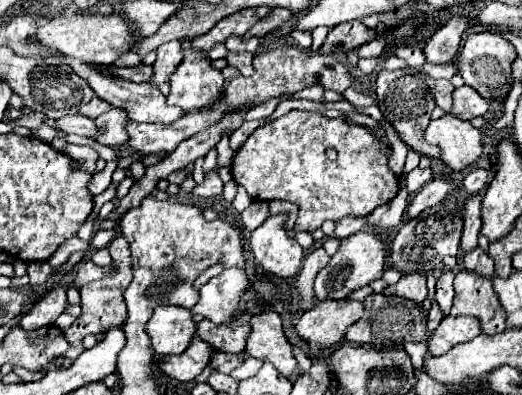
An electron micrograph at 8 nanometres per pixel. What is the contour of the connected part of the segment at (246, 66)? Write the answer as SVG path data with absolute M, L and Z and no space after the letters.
M228 52L226 60L228 60L230 66L238 68L244 76L250 76L254 72L254 68L252 68L252 54L250 52Z

